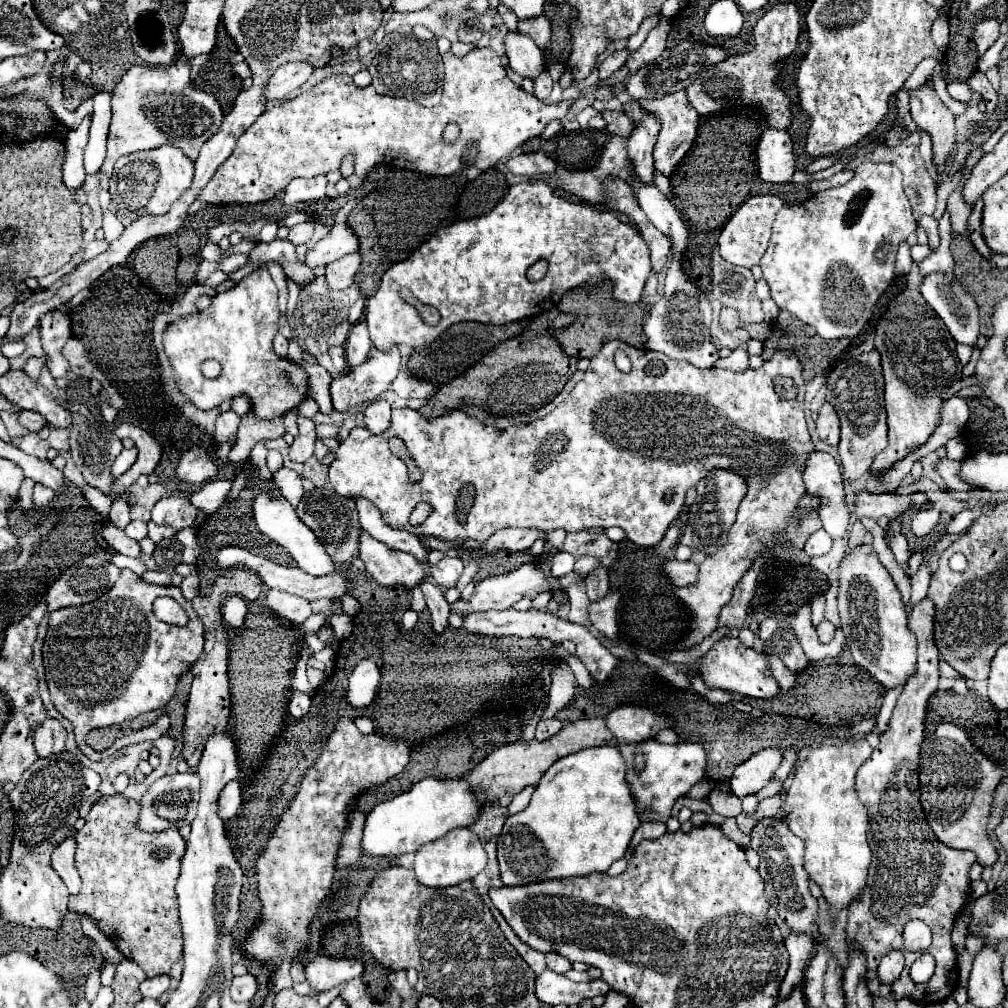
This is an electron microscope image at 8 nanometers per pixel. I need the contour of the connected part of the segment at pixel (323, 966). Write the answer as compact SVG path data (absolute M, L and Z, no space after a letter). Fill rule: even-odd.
M319 956L305 966L305 972L307 972L307 982L311 984L311 988L317 992L325 992L355 976L361 976L363 962L359 958L339 958L337 960L329 956L325 958Z

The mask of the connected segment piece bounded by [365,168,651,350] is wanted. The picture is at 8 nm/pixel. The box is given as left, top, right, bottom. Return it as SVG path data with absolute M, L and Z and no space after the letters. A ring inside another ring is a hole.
M489 168L481 172L481 176L473 180L461 194L459 216L471 220L461 220L455 222L453 226L439 230L427 242L423 242L405 262L397 262L397 266L391 266L385 272L385 278L381 278L381 286L377 294L367 300L365 322L369 328L369 338L375 348L385 350L391 344L409 346L409 348L429 346L429 342L433 342L437 334L443 334L455 322L481 322L481 324L501 326L515 320L539 316L541 312L555 308L565 292L573 288L597 288L607 278L613 284L611 294L615 300L627 304L635 304L641 300L641 290L651 272L649 248L641 238L641 234L633 226L617 220L609 210L593 208L591 204L583 204L583 202L569 202L557 196L551 184L545 180L529 180L529 182L513 184L509 188L507 178L499 170ZM541 258L549 262L547 276L539 282L529 282L525 272L531 264L535 264ZM403 292L417 298L421 304L435 306L441 314L439 324L427 326L421 320L417 308L403 296Z

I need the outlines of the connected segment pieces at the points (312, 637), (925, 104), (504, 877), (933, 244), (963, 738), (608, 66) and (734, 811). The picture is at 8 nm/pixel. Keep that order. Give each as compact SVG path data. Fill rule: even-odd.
M305 634L304 641L311 650L313 650L313 654L317 654L319 650L323 650L323 648L333 648L333 644L329 644L329 642L323 642L317 634Z
M921 86L911 92L909 110L919 130L931 136L933 164L937 166L937 172L939 174L947 172L947 164L951 160L957 136L955 116L947 110L947 106L939 100L939 96L927 86Z
M597 746L561 758L541 778L529 806L505 820L497 842L497 860L501 882L505 886L533 884L569 876L587 876L607 872L609 866L625 856L633 832L641 826L635 802L625 782L625 760L617 746Z
M923 216L919 220L919 224L923 226L923 230L927 232L929 236L929 248L931 250L937 250L939 248L939 230L937 230L937 220L933 216Z
M939 724L933 736L927 736L927 740L923 742L921 748L921 770L919 770L919 778L921 778L921 804L923 804L923 812L929 818L929 824L933 828L933 832L937 834L937 838L941 842L945 842L947 846L955 848L955 850L971 850L977 854L977 862L981 866L993 866L997 862L997 850L993 846L993 840L989 836L987 830L987 822L989 822L989 814L991 814L991 806L993 806L993 792L997 788L997 784L1007 776L1007 772L1003 770L1003 766L993 764L985 754L981 754L969 740L967 732L959 726L953 724Z
M623 48L623 50L615 50L613 54L609 54L601 64L599 64L597 74L599 74L599 80L605 80L605 78L609 78L615 70L619 70L623 64L625 64L625 60L627 60L627 56L629 56L629 50L627 48Z
M713 786L709 794L709 804L713 812L721 816L739 816L741 814L741 800L727 792L723 786Z

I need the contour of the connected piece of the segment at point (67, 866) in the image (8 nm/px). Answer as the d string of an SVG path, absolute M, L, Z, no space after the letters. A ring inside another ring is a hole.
M73 838L63 840L51 854L51 866L59 874L59 878L65 882L69 892L79 894L81 892L81 878L75 868L73 854L75 854L75 840Z

